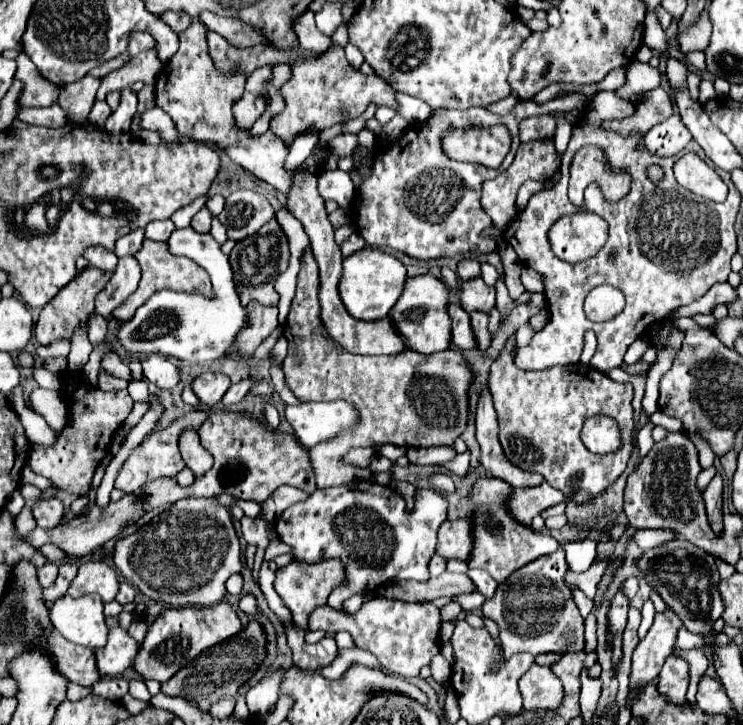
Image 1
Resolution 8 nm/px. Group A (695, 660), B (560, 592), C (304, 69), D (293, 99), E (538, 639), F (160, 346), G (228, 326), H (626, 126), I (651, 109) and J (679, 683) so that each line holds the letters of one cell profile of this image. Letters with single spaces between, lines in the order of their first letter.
A
B E
C D
F G
H I
J

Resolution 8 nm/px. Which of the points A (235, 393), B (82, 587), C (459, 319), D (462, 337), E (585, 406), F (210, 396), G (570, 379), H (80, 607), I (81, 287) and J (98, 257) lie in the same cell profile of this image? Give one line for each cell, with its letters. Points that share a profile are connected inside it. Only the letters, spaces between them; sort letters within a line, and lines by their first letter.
A
B
C D
E G
F
H
I
J

